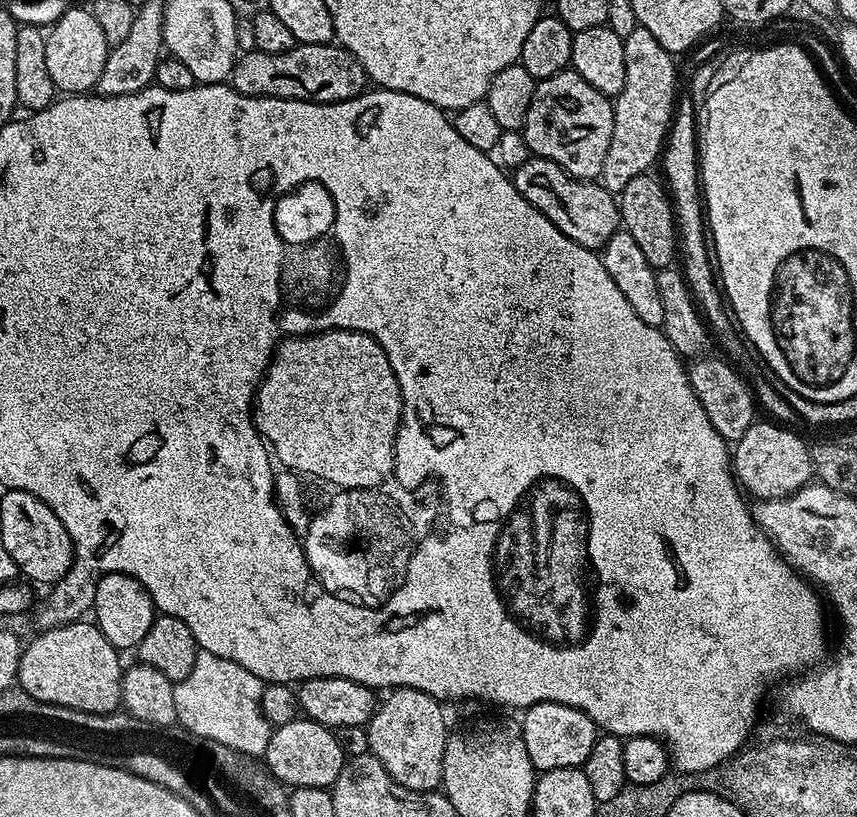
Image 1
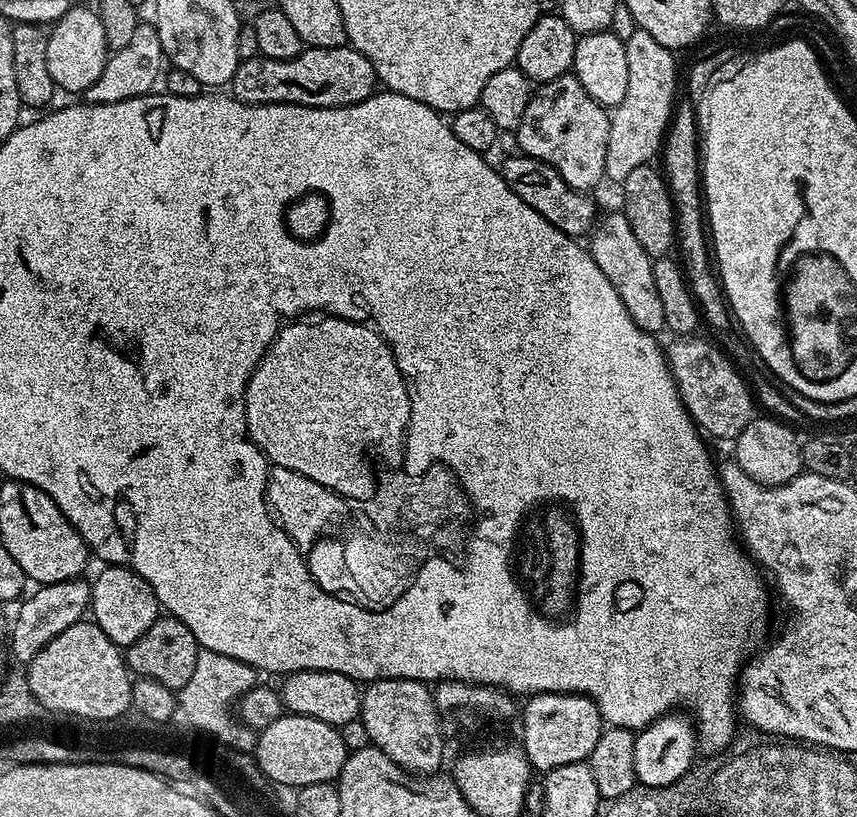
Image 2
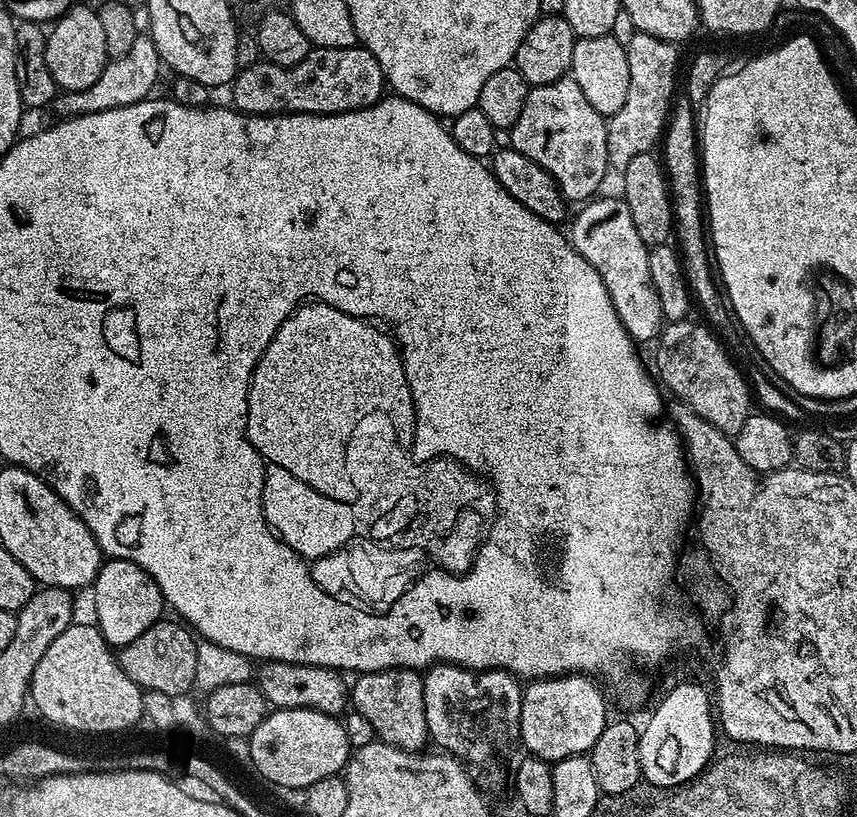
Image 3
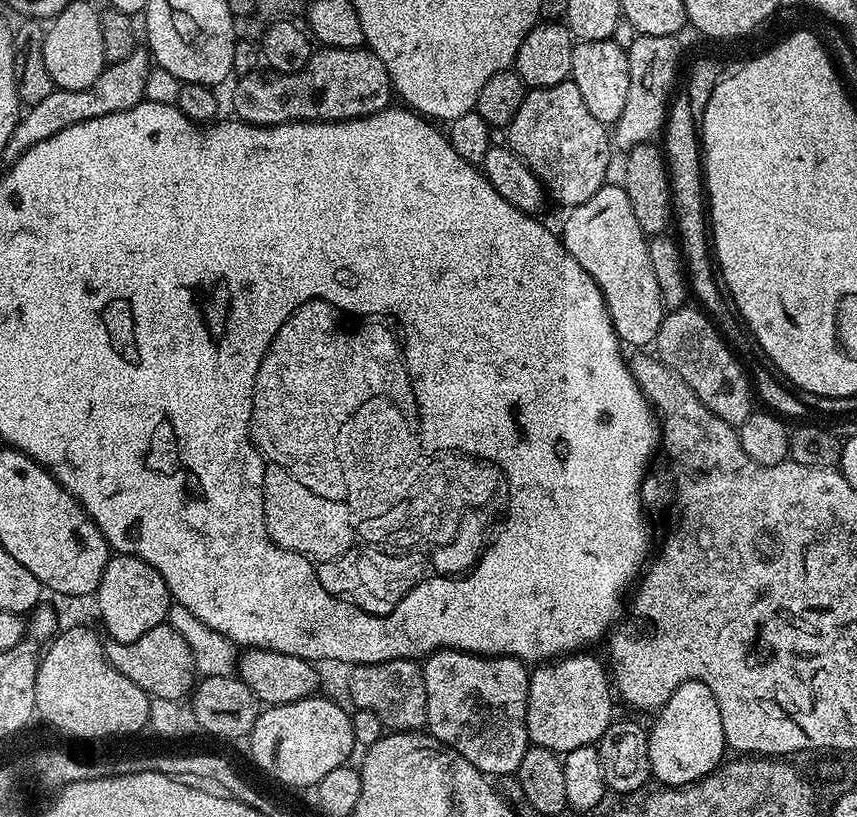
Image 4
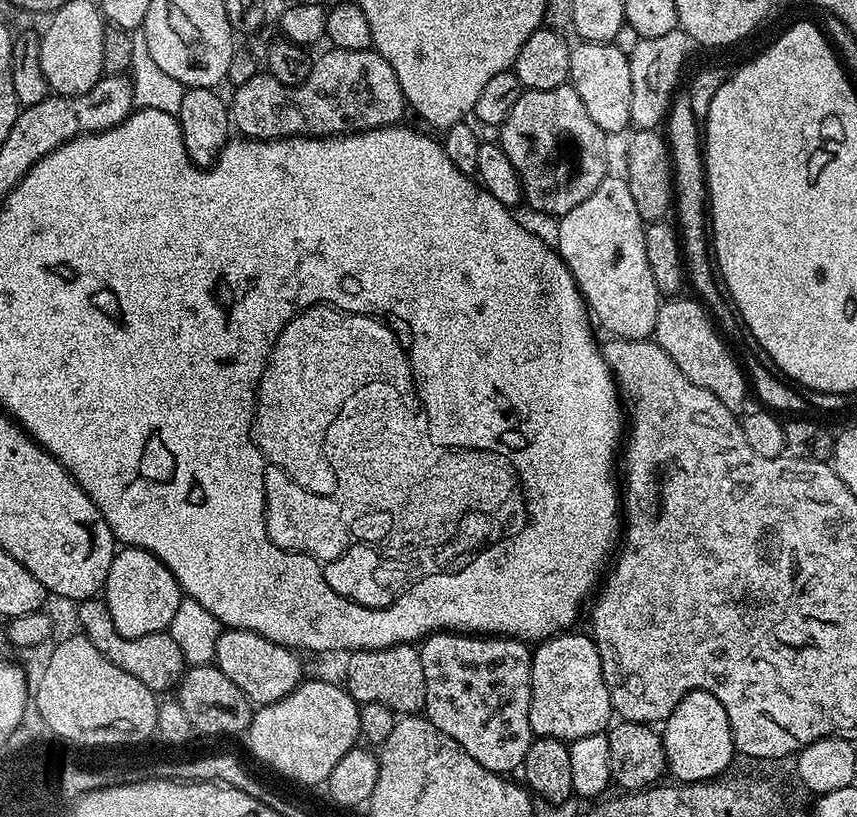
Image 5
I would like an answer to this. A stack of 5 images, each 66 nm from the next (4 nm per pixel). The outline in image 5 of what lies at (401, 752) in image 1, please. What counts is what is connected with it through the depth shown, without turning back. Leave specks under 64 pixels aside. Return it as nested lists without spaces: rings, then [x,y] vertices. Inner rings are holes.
[[[399,644],[382,650],[353,652],[347,657],[344,680],[348,692],[357,705],[382,702],[397,714],[416,714],[424,707],[426,682],[422,678],[422,658],[419,647]]]

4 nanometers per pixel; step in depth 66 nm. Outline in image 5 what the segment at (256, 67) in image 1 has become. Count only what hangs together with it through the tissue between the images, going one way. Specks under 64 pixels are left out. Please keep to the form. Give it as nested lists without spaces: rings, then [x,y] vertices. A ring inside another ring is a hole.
[[[329,47],[328,52],[324,52],[319,57],[313,59],[312,69],[306,78],[306,82],[302,82],[298,86],[291,88],[282,82],[278,82],[278,78],[267,74],[257,74],[254,78],[250,78],[250,82],[242,82],[235,85],[236,92],[230,96],[230,120],[241,137],[250,140],[284,140],[287,136],[343,136],[350,132],[365,132],[366,130],[374,130],[375,128],[390,128],[401,123],[400,120],[406,113],[406,101],[402,94],[402,86],[398,86],[398,74],[394,74],[390,62],[386,62],[386,58],[382,58],[374,50],[346,50],[345,48]]]

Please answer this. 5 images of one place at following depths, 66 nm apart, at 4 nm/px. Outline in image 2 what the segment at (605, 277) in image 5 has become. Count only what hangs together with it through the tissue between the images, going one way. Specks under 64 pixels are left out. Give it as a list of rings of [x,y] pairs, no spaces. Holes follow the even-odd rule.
[[[620,210],[610,213],[609,216],[601,215],[591,229],[591,236],[592,241],[587,241],[586,244],[588,253],[592,255],[594,262],[598,262],[598,270],[602,270],[602,274],[606,274],[606,278],[610,278],[610,286],[614,286],[614,290],[618,290],[618,298],[622,298],[622,306],[626,306],[630,318],[634,318],[634,322],[642,330],[653,334],[663,333],[666,313],[662,310],[662,298],[658,298],[658,286],[654,286],[653,257],[648,256],[646,250],[642,250],[642,242],[638,242],[638,238],[634,238],[634,230],[630,230],[627,216]]]

